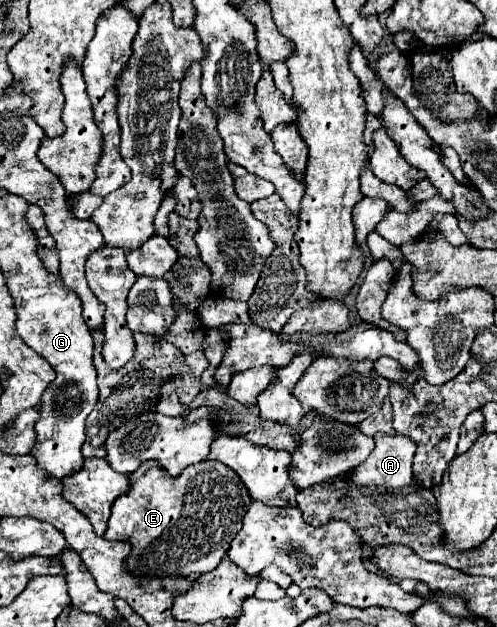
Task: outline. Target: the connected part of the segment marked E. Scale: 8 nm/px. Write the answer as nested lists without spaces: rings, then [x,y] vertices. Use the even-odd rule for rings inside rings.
[[[145,461],[135,473],[129,475],[131,489],[115,499],[111,507],[109,525],[105,537],[111,541],[131,543],[131,553],[125,559],[125,567],[133,577],[191,577],[197,579],[203,573],[215,569],[215,565],[227,555],[235,533],[241,529],[241,521],[251,505],[251,495],[241,477],[223,463],[201,461],[183,469],[179,477],[171,477],[157,461]]]

